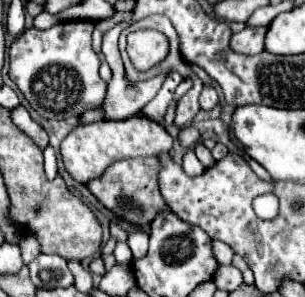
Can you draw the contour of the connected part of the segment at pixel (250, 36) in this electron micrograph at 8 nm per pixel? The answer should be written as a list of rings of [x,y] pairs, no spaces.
[[[247,26],[241,32],[233,34],[231,48],[239,54],[259,54],[265,50],[265,34],[267,26]]]

